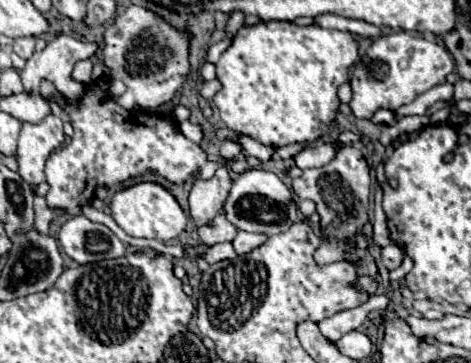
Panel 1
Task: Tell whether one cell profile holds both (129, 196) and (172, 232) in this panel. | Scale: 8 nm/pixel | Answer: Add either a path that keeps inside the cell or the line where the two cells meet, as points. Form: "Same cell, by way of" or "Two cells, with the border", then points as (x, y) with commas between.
Same cell, by way of (152, 218)

